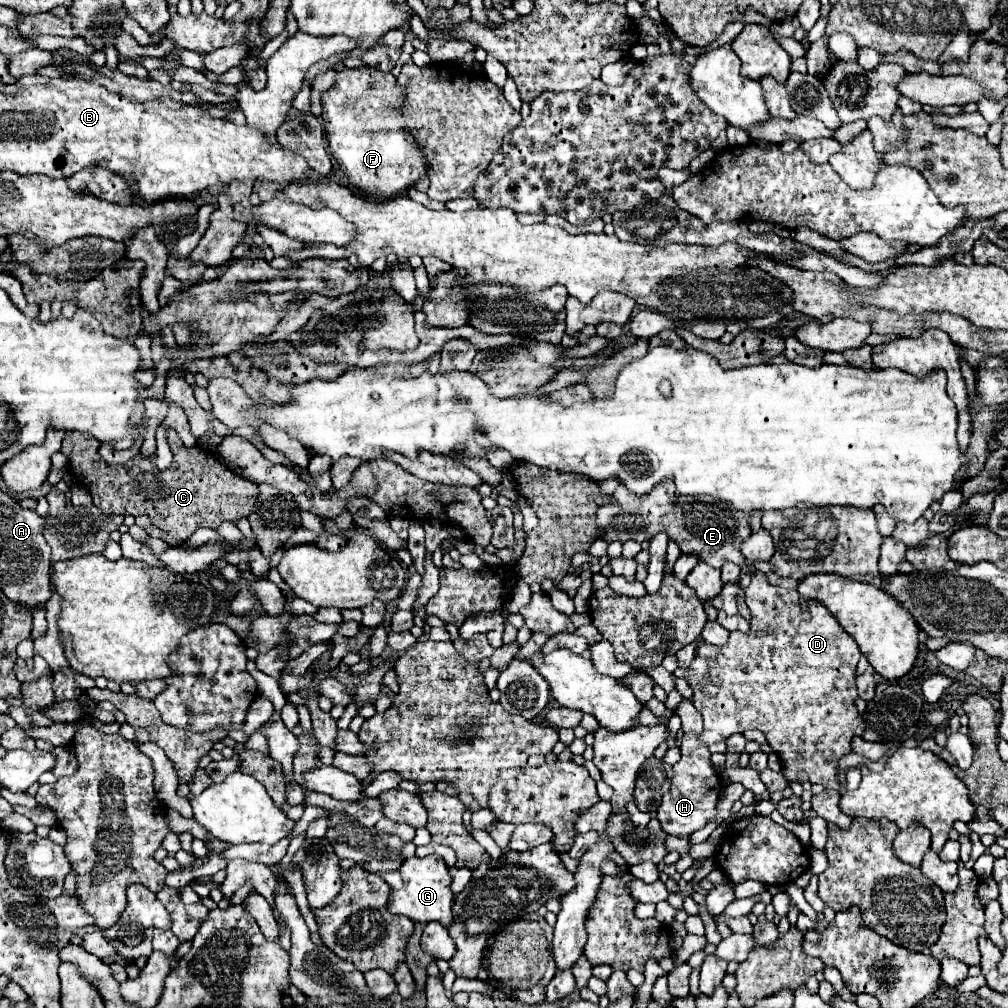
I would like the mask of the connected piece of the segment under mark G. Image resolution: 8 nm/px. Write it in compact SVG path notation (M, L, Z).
M426 856L426 858L406 858L404 864L400 866L400 874L402 874L402 888L400 890L392 890L390 892L390 900L388 900L388 910L392 914L402 914L408 916L414 922L440 922L442 926L450 926L454 922L452 918L452 902L454 902L454 894L450 892L450 872L446 862L440 856Z

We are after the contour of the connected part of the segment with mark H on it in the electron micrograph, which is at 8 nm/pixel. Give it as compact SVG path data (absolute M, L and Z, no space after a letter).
M682 700L680 706L676 708L676 714L682 720L682 758L672 766L674 776L672 776L672 786L670 790L662 796L662 804L658 808L658 820L662 824L662 830L670 836L690 836L696 830L704 828L706 824L714 822L718 816L716 804L722 792L720 776L716 768L710 762L710 750L704 742L700 742L700 728L702 728L702 716L694 708L690 700Z

